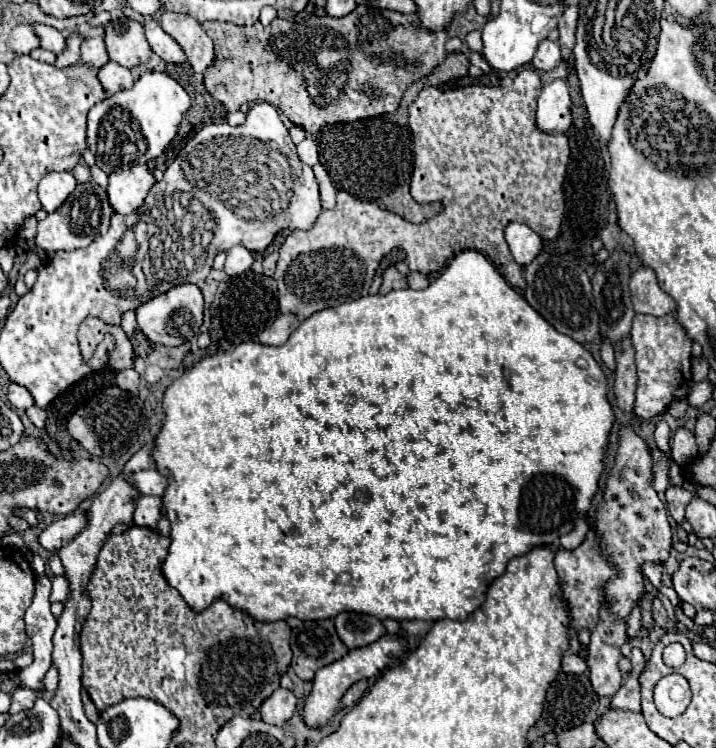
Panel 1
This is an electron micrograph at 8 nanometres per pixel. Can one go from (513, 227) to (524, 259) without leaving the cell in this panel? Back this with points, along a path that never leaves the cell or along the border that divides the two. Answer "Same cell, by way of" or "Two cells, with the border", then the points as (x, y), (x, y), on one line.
Same cell, by way of (520, 241)

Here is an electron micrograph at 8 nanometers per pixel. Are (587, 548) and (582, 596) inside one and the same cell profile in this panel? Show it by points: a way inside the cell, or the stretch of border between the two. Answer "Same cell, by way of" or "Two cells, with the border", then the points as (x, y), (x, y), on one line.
Same cell, by way of (583, 594)

